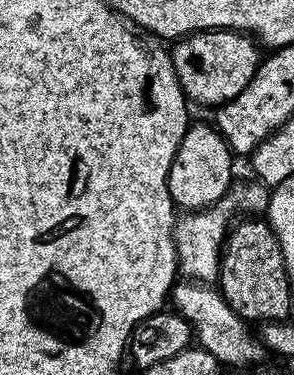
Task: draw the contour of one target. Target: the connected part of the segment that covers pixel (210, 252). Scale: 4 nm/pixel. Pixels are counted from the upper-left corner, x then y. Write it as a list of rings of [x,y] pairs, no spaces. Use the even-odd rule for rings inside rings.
[[[258,181],[235,184],[220,201],[210,207],[183,214],[175,222],[174,247],[177,249],[179,272],[187,279],[199,283],[212,283],[221,271],[221,252],[233,220],[233,213],[260,213],[269,203],[269,190]]]

